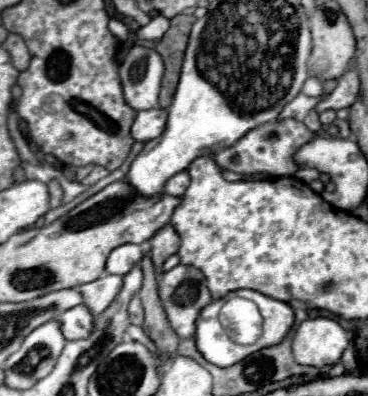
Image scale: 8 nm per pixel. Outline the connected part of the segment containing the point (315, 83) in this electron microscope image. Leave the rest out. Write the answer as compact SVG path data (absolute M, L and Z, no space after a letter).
M307 78L305 84L303 84L303 90L301 90L305 96L323 96L323 84L319 78Z

